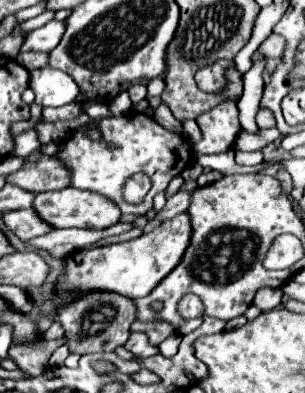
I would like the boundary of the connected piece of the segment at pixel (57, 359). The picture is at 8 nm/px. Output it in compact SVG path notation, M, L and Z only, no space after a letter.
M64 344L63 346L59 347L49 359L49 365L61 367L64 365L65 359L69 356L70 352L68 349L68 345Z

